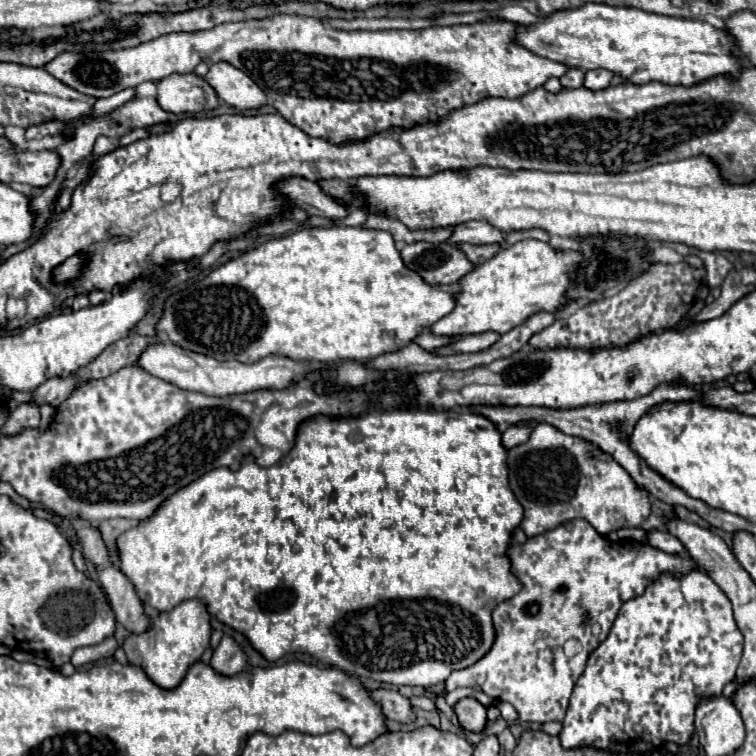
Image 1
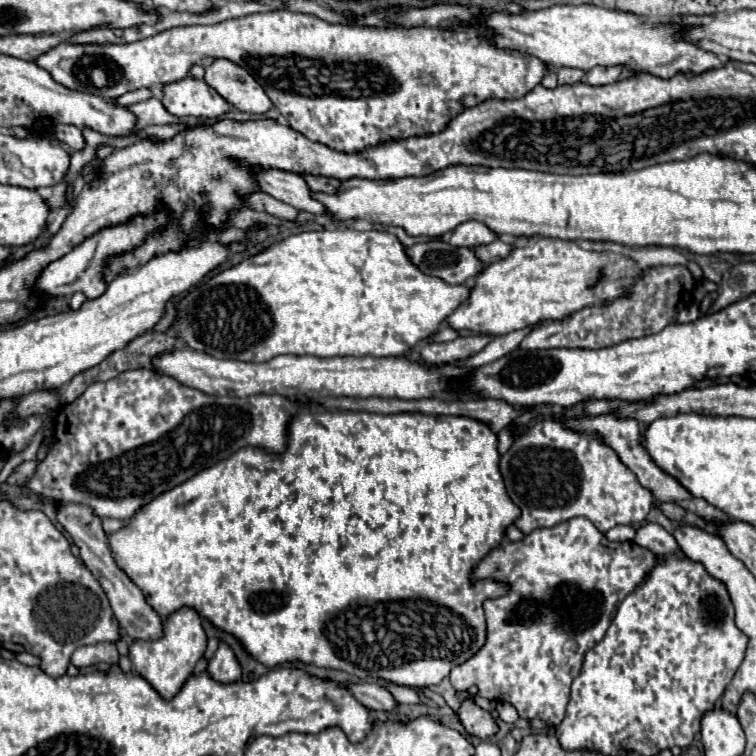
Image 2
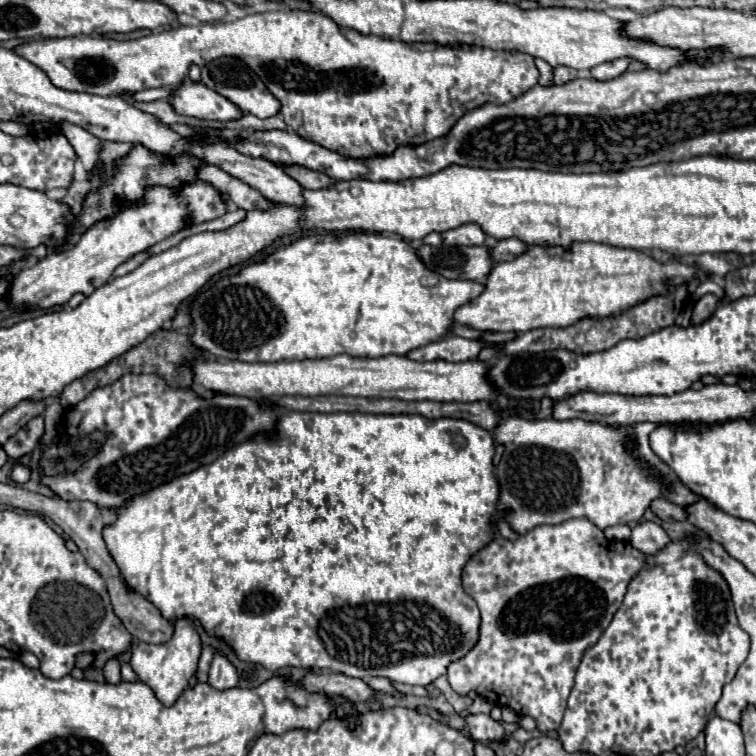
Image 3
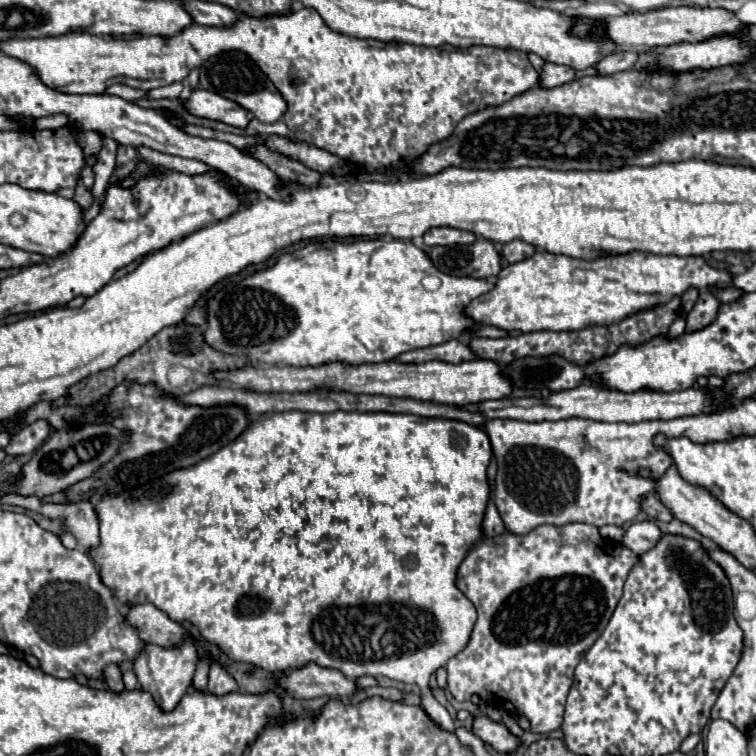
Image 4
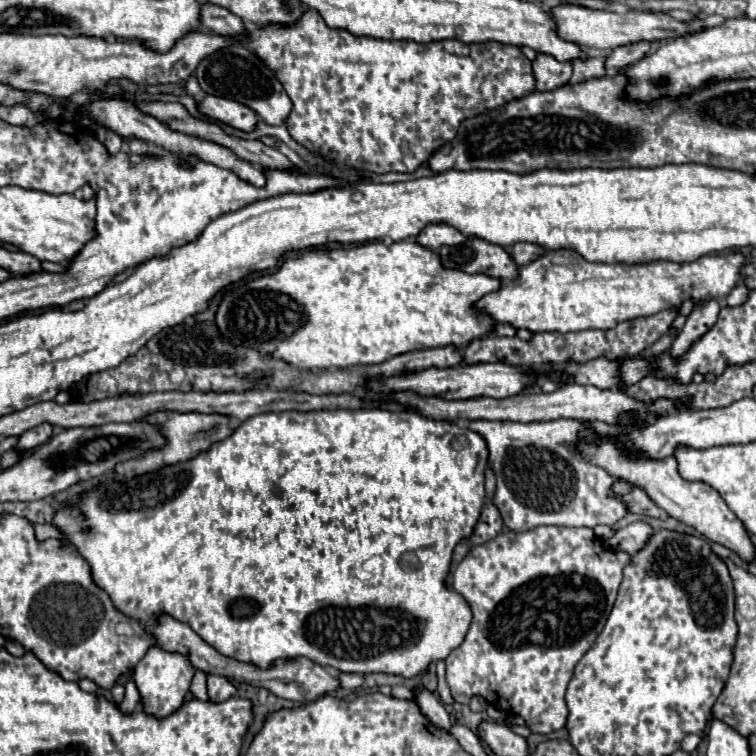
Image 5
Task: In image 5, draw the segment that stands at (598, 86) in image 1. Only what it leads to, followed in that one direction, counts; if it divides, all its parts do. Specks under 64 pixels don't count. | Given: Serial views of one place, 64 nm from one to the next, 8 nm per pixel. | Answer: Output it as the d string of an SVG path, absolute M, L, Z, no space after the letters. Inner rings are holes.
M638 42L638 44L628 44L628 46L620 46L614 48L604 62L606 70L624 70L632 64L636 64L638 60L644 58L644 54L648 52L650 44L648 42Z

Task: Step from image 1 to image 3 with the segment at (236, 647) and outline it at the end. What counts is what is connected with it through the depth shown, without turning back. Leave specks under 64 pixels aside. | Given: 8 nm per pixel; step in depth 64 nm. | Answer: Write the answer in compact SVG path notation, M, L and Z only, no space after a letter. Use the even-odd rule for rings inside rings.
M222 652L214 654L214 660L212 660L212 666L210 666L210 672L208 672L208 682L210 682L210 686L214 686L218 690L238 686L236 666Z

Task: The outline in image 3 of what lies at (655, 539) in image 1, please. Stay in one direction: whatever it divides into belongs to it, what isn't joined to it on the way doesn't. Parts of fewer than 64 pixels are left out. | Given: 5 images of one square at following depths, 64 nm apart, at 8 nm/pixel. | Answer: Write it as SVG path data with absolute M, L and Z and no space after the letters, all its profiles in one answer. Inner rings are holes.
M642 522L632 528L630 544L638 548L644 554L656 554L664 544L670 544L670 536L664 532L664 528L656 522Z

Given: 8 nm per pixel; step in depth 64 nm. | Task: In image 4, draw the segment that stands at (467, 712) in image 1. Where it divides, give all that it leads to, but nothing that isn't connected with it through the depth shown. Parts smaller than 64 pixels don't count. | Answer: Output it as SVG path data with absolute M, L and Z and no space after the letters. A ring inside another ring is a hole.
M476 716L474 724L472 724L472 732L482 742L494 746L498 752L504 752L504 754L514 752L520 746L518 738L514 734L510 734L510 730L504 724L494 722L488 716Z

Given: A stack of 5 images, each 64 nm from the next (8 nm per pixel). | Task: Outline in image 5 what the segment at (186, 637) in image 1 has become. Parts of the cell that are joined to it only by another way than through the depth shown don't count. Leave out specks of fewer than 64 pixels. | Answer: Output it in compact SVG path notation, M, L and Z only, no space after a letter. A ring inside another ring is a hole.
M152 646L134 668L134 682L140 690L144 710L158 718L164 718L172 714L174 710L178 710L190 688L192 676L194 676L194 668L188 656L178 654L178 652L166 652L160 646Z

